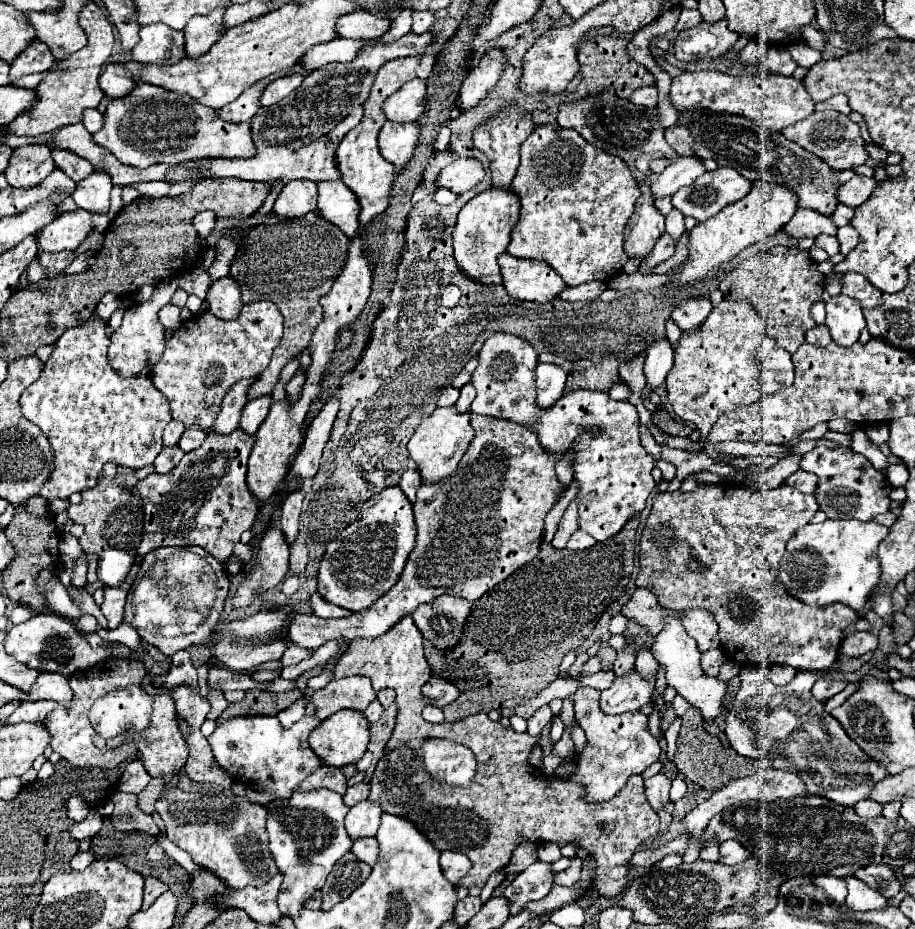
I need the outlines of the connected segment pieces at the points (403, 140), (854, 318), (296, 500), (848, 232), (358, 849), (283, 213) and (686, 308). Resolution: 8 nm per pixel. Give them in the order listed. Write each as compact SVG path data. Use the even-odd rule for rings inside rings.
M386 121L378 135L378 149L386 161L396 169L402 169L410 159L414 145L418 143L418 123L390 123Z
M848 295L832 297L826 303L826 327L830 329L834 343L844 347L854 345L860 337L860 331L866 327L858 301Z
M302 491L290 493L280 507L282 533L290 545L296 541L296 535L298 535L298 519L300 519L300 511L302 511L302 499L304 499Z
M846 225L838 231L838 241L840 243L840 253L846 256L852 251L852 247L860 241L860 235L856 233L856 229L852 225Z
M374 837L358 839L358 841L354 841L352 853L354 853L360 861L368 863L370 867L374 867L376 861L378 861L378 841L376 841Z
M296 179L286 183L282 187L276 203L274 203L274 215L278 217L304 217L306 213L316 209L316 199L318 199L318 187L314 181L306 179Z
M706 297L690 299L686 305L680 305L674 309L672 321L680 327L680 331L690 333L690 331L696 331L706 321L710 311L712 311L710 299L706 299Z

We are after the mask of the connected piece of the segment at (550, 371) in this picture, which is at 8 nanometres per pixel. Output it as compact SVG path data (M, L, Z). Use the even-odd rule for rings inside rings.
M538 363L536 367L536 391L538 391L538 407L550 409L562 395L566 387L568 373L552 363Z

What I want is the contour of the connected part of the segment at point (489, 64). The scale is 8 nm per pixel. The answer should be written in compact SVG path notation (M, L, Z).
M492 49L478 67L474 67L468 77L462 83L460 97L458 97L458 107L462 111L468 111L476 107L482 99L488 97L492 87L496 85L502 69L504 69L504 53L500 49Z

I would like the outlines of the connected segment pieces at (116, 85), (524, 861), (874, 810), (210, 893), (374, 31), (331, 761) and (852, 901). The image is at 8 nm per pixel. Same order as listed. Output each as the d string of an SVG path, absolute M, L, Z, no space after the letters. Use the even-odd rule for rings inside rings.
M120 63L106 65L106 69L100 75L100 89L110 99L126 97L128 93L132 93L134 87L136 87L136 81L132 79L132 73Z
M522 843L516 847L510 865L506 867L506 871L524 871L528 865L532 865L538 857L536 857L536 845L534 843Z
M868 799L858 801L858 803L854 805L854 809L856 809L856 813L858 813L860 817L880 817L880 815L882 815L882 807L880 807L880 803L876 803L876 801L868 801Z
M200 867L200 873L190 875L192 877L192 899L194 901L208 901L212 899L216 893L222 893L226 883L222 879L218 879L214 873L210 873L208 869Z
M352 11L336 21L336 35L350 39L376 39L388 31L390 21L378 19L368 11Z
M338 711L326 717L308 737L310 749L328 767L344 767L356 763L370 739L368 721L360 711Z
M844 877L848 885L848 897L846 905L856 911L872 911L872 909L886 909L890 907L888 899L884 899L876 889L870 889L866 883L862 883L856 877Z

